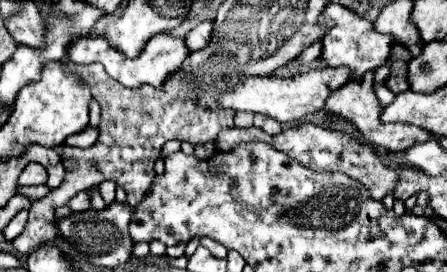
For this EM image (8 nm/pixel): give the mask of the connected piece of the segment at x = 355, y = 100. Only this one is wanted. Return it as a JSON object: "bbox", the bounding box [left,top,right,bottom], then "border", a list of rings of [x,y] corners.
{"bbox":[324,73,430,151],"border":[[[366,73],[360,81],[352,81],[346,83],[344,87],[340,87],[340,91],[334,91],[328,97],[328,103],[324,105],[324,111],[330,115],[336,115],[348,123],[352,123],[356,127],[356,131],[360,131],[362,135],[362,143],[372,145],[376,149],[384,147],[388,151],[404,151],[406,147],[412,147],[412,143],[416,141],[424,141],[430,137],[428,131],[420,129],[420,127],[412,127],[412,125],[402,125],[402,123],[390,123],[390,125],[382,125],[380,123],[380,113],[382,107],[372,91],[372,73]]]}

